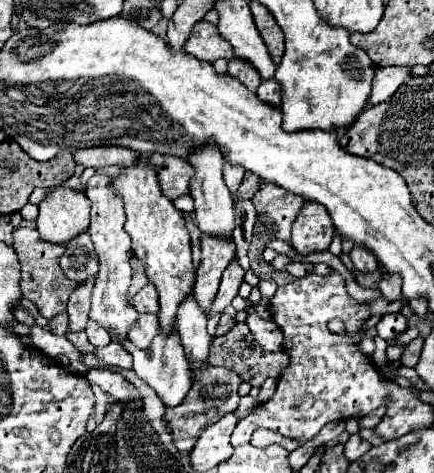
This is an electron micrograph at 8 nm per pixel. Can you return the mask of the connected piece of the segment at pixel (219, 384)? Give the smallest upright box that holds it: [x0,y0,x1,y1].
[165,365,241,455]

